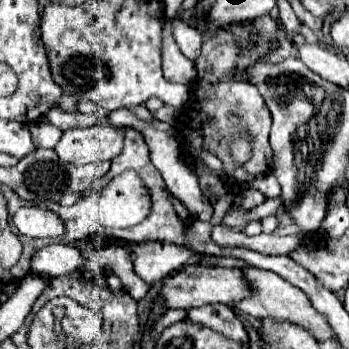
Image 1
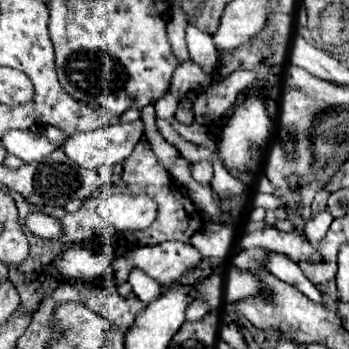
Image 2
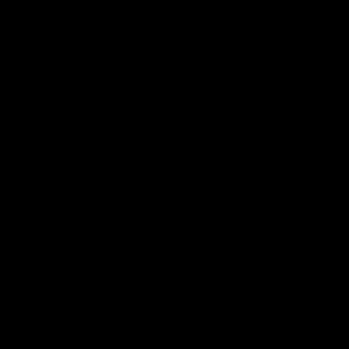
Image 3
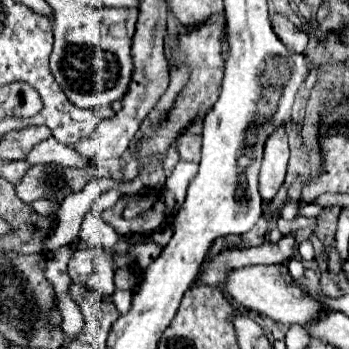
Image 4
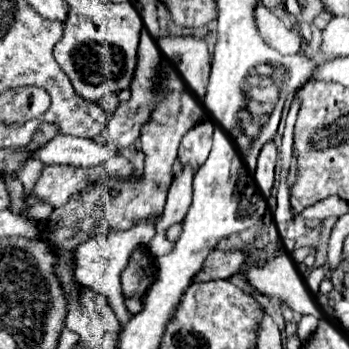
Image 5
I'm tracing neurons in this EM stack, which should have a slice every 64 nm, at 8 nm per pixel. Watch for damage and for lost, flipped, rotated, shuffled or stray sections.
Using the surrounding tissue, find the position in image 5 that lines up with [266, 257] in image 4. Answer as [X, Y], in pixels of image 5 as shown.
[274, 251]

